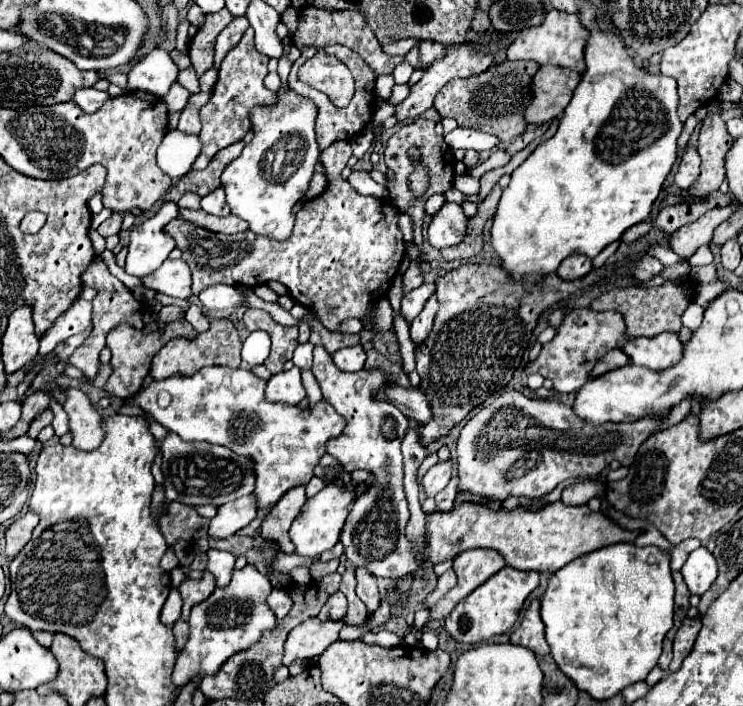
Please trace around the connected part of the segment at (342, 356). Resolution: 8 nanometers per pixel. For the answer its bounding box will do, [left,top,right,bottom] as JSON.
[333,346,365,372]

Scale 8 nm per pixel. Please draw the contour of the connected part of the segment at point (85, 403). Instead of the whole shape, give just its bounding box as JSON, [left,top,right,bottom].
[65,388,105,450]

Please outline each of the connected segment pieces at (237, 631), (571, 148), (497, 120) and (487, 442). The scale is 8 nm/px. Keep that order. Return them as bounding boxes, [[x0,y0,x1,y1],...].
[[171,566,277,686],[491,2,683,288],[433,60,537,132],[457,390,663,500]]

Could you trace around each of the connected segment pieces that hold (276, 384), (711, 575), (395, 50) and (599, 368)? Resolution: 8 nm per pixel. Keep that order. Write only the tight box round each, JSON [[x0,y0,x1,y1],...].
[[265,368,305,404],[681,546,717,596],[383,38,419,56],[589,348,631,378]]

